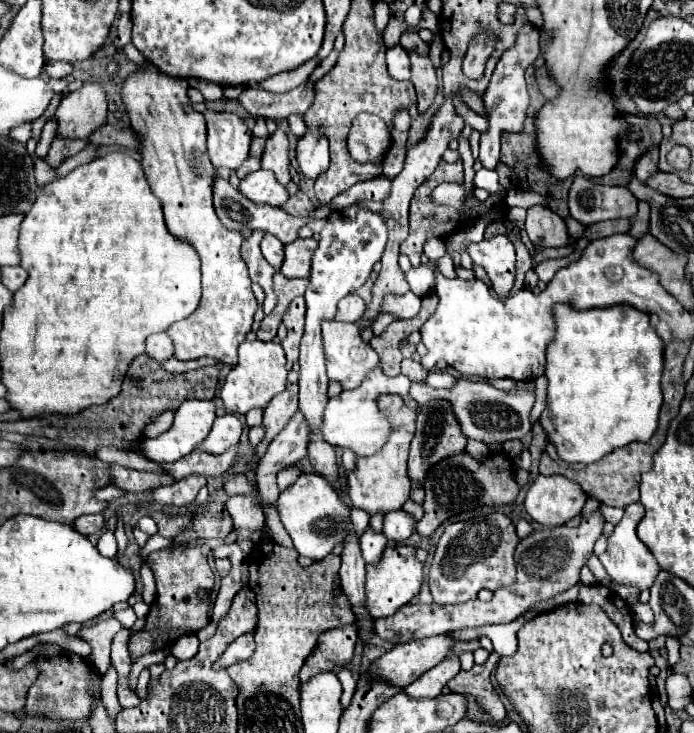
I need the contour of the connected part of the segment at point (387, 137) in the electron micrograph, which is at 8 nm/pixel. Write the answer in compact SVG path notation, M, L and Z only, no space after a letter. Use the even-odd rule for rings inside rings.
M359 114L349 132L349 150L359 164L383 160L391 146L391 130L383 118L375 114Z

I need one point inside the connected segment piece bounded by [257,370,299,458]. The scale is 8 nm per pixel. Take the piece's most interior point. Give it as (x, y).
(278, 411)

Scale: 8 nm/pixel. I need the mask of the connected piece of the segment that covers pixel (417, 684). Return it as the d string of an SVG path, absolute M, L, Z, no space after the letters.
M447 658L403 688L411 698L439 698L443 686L459 672L459 658Z

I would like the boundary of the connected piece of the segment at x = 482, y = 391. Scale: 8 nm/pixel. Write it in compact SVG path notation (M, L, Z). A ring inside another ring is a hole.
M457 380L457 386L451 390L437 390L425 384L413 384L409 390L409 396L417 402L427 402L435 398L451 400L455 414L459 416L459 422L463 424L463 434L473 440L481 440L489 444L489 450L501 450L501 444L505 440L523 438L531 432L531 408L535 404L535 394L527 390L497 390L485 382L473 382L473 380Z

